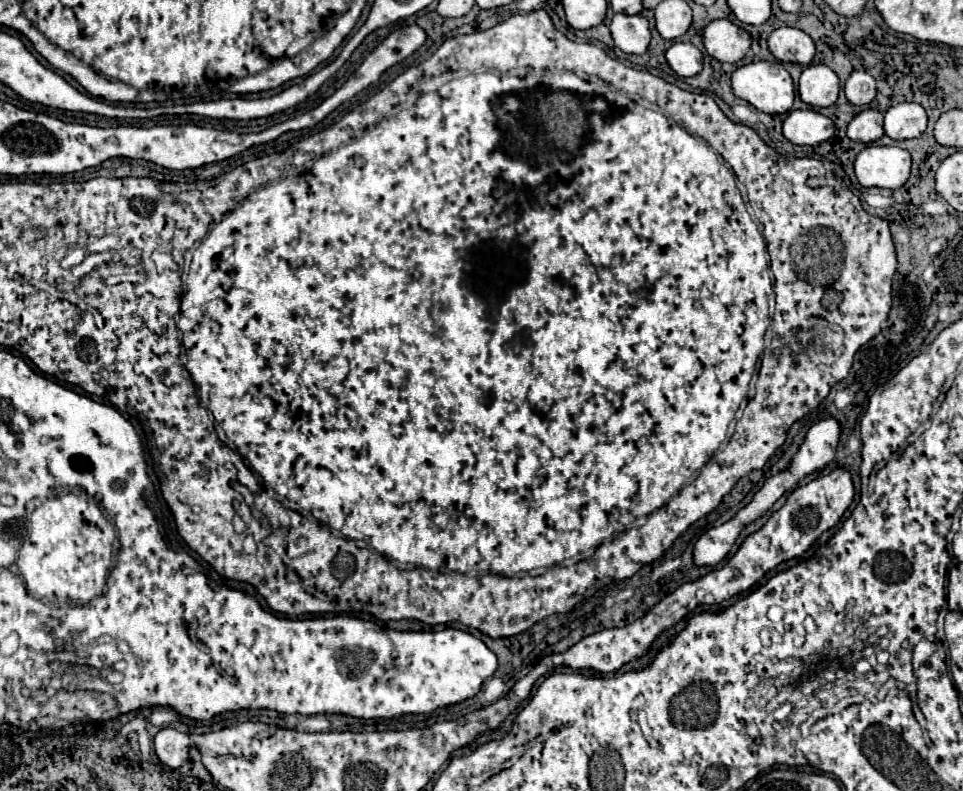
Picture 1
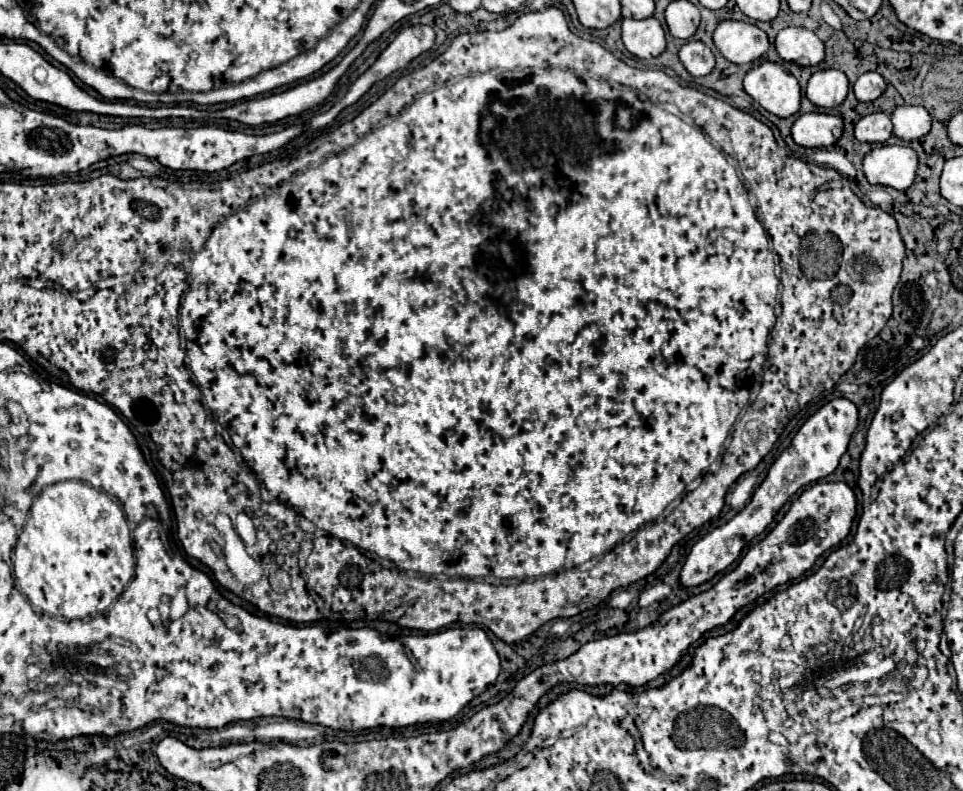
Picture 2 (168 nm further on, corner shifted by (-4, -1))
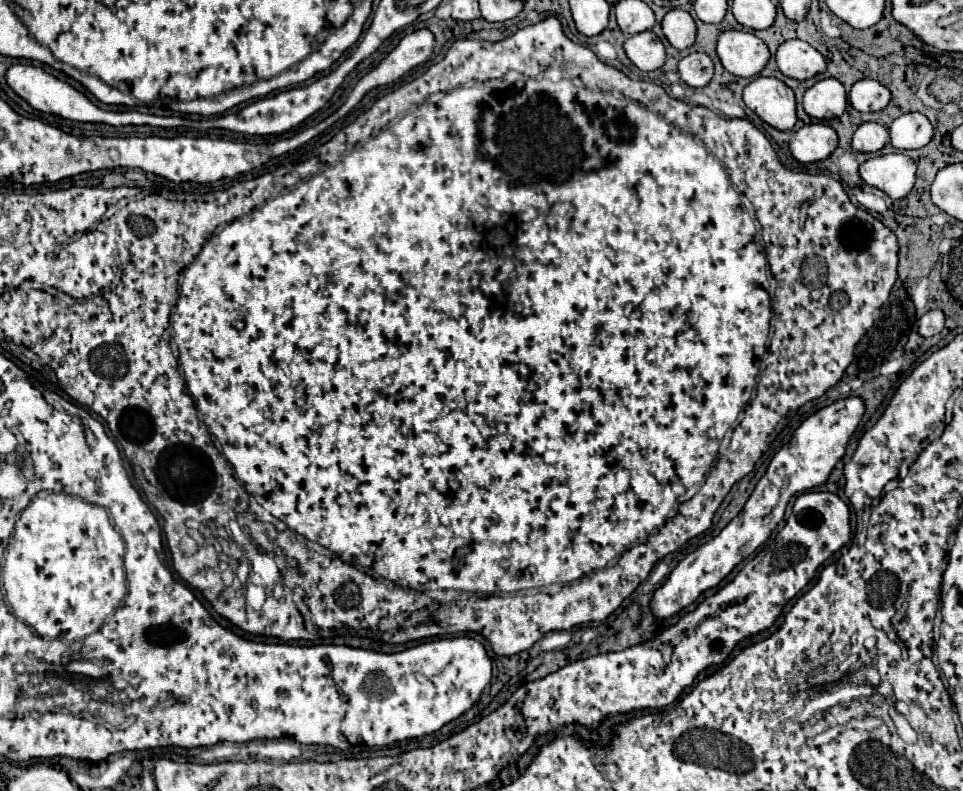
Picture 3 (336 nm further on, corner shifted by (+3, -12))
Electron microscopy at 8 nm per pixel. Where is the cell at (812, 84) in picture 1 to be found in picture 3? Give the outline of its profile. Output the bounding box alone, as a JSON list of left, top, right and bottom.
[803,78,847,120]

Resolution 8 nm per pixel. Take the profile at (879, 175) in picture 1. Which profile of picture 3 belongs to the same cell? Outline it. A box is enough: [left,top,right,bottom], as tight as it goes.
[859,152,915,200]

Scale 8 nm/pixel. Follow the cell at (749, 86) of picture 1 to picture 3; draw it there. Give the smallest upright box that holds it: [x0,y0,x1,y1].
[743,78,797,130]

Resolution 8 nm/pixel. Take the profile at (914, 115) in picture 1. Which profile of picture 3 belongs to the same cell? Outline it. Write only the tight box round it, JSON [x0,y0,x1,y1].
[889,112,933,150]

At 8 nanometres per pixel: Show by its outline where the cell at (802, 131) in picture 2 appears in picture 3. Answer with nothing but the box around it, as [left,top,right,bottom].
[789,122,837,164]

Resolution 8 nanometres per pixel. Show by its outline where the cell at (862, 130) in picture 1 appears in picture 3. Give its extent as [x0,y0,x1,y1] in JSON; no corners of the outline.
[853,122,889,152]

